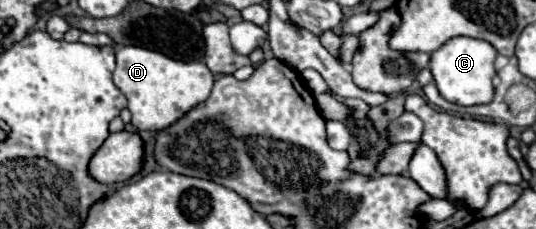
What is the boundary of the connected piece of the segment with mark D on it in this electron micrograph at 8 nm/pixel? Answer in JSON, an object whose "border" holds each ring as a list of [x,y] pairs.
{"border":[[[129,45],[117,49],[117,67],[113,71],[113,81],[129,101],[127,109],[133,115],[131,123],[139,131],[163,131],[165,127],[177,123],[181,115],[205,103],[213,89],[215,77],[201,61],[173,61],[163,53]]]}

